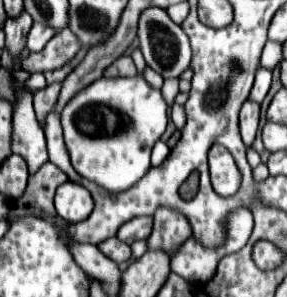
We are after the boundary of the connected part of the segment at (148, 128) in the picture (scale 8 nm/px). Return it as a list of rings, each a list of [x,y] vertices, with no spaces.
[[[143,72],[137,76],[119,76],[119,78],[99,78],[83,92],[75,94],[67,108],[61,112],[61,126],[65,136],[65,146],[71,156],[73,168],[87,180],[95,182],[107,192],[125,192],[135,182],[139,182],[147,170],[151,168],[151,150],[155,142],[167,128],[167,104],[159,88],[153,88],[145,78]]]

